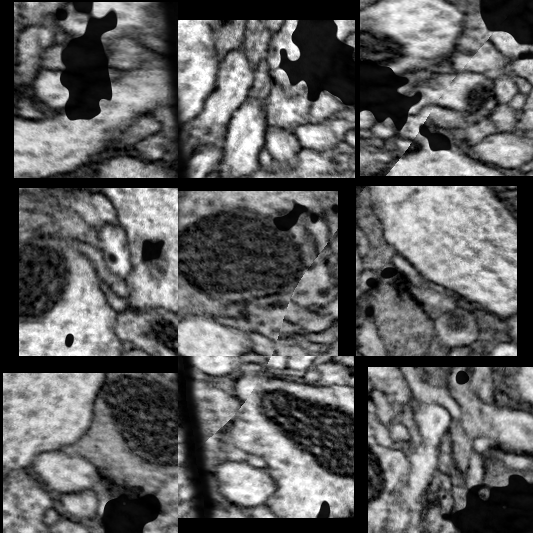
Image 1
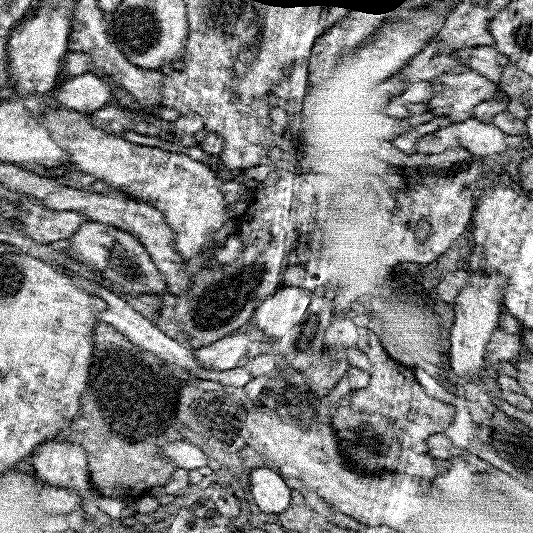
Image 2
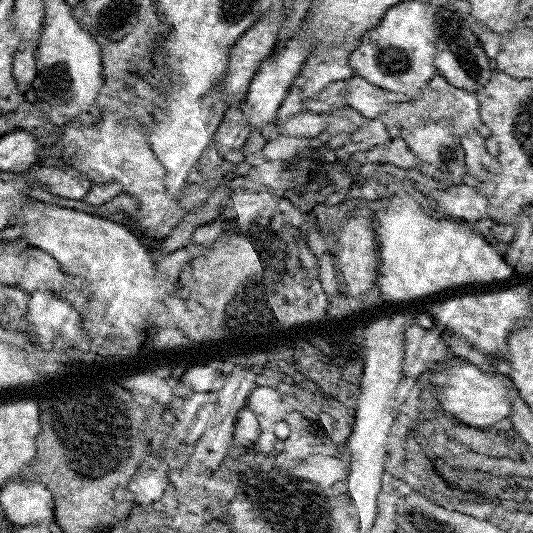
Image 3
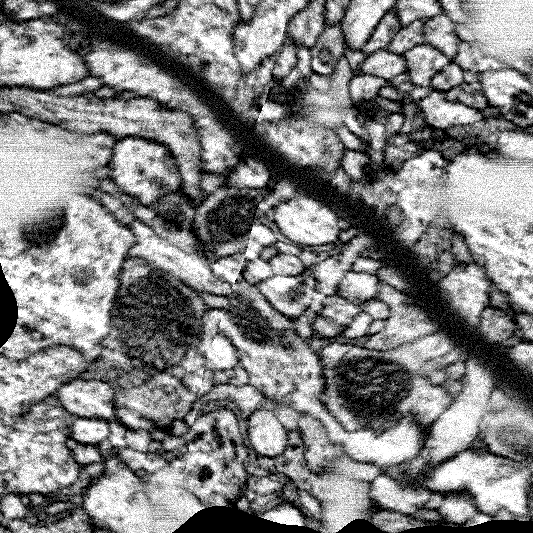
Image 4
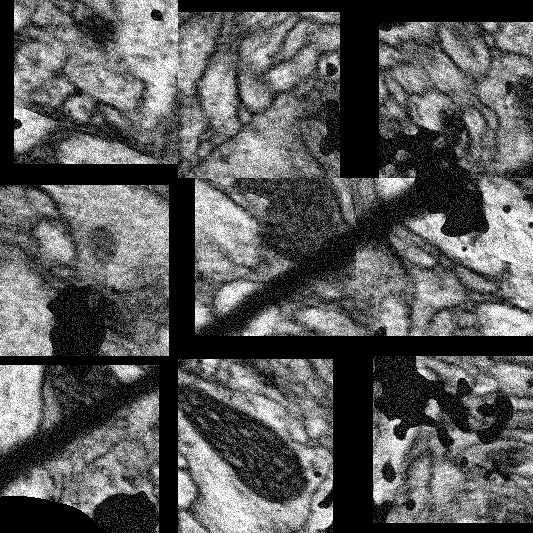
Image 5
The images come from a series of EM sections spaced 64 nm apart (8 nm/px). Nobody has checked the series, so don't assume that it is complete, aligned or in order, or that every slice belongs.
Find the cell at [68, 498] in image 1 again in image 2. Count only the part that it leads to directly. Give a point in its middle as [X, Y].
[53, 502]

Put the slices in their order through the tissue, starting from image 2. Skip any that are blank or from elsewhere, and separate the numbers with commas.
2, 4, 3, 5, 1

